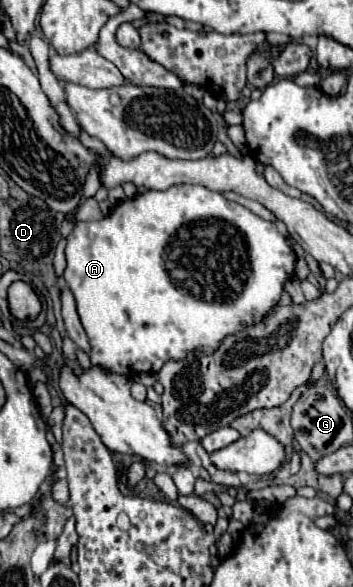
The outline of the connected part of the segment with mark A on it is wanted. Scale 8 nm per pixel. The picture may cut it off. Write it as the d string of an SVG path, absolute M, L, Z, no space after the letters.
M193 184L171 186L169 190L163 190L163 192L147 190L131 200L123 200L121 204L117 204L113 208L113 212L109 216L105 216L101 220L77 222L73 232L67 236L65 256L67 256L67 268L65 268L63 278L77 300L77 312L79 312L81 324L91 342L91 354L89 354L91 364L117 372L117 374L125 374L125 376L133 376L135 372L157 374L165 362L185 360L185 356L191 350L203 350L205 354L213 354L227 336L237 334L237 332L245 330L247 326L261 322L281 300L285 282L289 278L293 278L295 260L297 260L295 252L287 244L287 238L277 230L277 226L273 222L259 218L257 214L253 214L251 210L247 210L245 206L241 206L237 202L225 200L219 192L211 192L203 186L193 186Z

